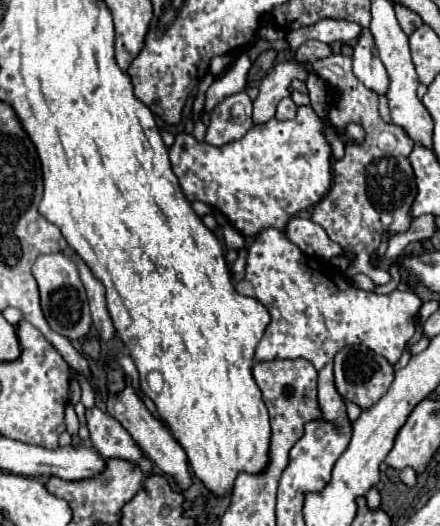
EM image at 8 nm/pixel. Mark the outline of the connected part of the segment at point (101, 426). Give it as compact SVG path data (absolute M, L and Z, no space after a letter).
M88 408L86 422L90 430L90 442L104 458L124 458L138 462L146 474L152 472L152 462L142 458L136 442L118 420L114 420L100 408Z

